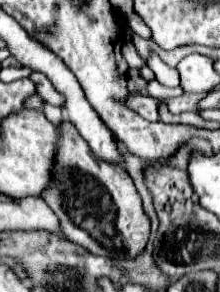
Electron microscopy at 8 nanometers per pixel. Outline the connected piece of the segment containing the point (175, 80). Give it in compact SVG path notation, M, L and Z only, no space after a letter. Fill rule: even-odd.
M153 55L153 59L149 61L149 67L155 71L159 83L163 83L163 85L167 85L167 87L179 85L179 81L181 81L181 79L179 79L179 71L167 67L167 65L157 57L157 55Z

